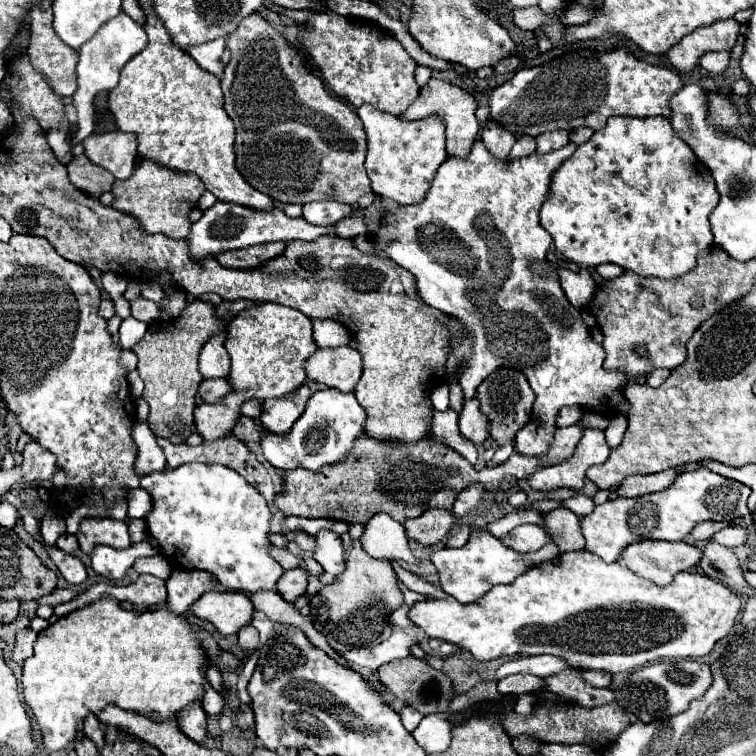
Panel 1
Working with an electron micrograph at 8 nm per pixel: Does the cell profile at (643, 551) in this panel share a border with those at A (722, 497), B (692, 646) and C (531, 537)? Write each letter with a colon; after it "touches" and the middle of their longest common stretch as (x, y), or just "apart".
A: touches (648, 539)
B: touches (648, 578)
C: apart

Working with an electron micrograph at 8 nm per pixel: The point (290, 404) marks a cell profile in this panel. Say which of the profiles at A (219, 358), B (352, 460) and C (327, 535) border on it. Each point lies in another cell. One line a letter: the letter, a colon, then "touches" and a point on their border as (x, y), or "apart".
A: apart
B: apart
C: apart

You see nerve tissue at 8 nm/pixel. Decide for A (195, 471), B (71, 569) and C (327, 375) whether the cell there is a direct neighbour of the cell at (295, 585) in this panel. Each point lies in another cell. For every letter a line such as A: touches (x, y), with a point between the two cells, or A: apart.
A: touches (278, 579)
B: apart
C: apart

